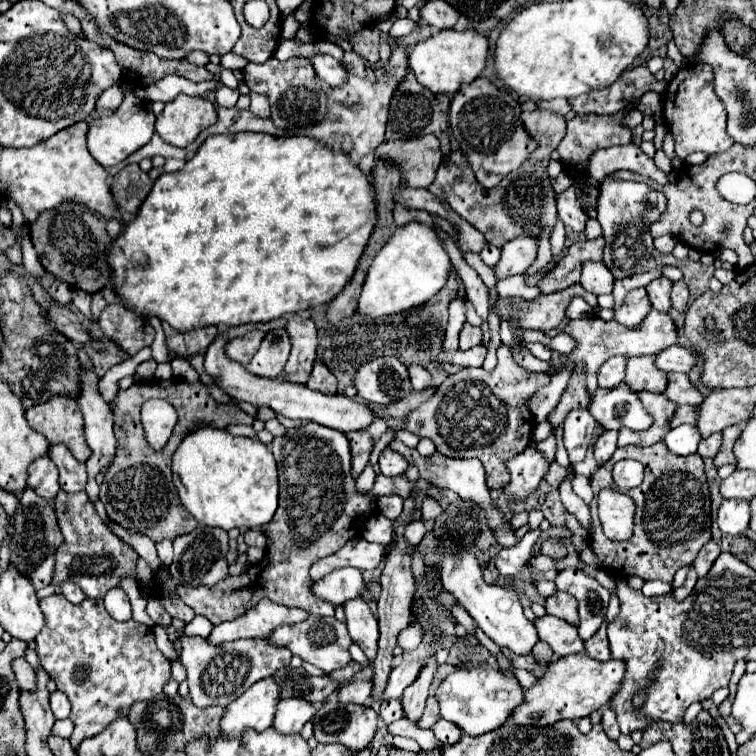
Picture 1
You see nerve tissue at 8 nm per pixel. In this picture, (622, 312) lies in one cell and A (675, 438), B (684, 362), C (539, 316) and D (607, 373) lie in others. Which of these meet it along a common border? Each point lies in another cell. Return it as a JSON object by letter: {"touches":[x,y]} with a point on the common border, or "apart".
{"A":"apart","B":"apart","C":"apart","D":"apart"}

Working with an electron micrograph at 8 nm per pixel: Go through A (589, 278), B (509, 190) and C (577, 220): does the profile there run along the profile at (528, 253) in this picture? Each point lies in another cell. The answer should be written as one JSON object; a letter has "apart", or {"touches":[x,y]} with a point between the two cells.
{"A":"apart","B":{"touches":[519,235]},"C":"apart"}

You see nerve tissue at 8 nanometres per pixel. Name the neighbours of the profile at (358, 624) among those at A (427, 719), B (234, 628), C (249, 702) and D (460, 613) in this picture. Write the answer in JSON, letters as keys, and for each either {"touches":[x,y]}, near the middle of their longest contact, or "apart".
{"A":"apart","B":"apart","C":"apart","D":"apart"}

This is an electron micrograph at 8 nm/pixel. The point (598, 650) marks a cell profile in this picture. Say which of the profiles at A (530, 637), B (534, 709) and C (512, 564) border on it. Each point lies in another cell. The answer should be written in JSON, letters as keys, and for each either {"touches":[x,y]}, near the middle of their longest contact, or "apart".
{"A":"apart","B":{"touches":[596,659]},"C":"apart"}

